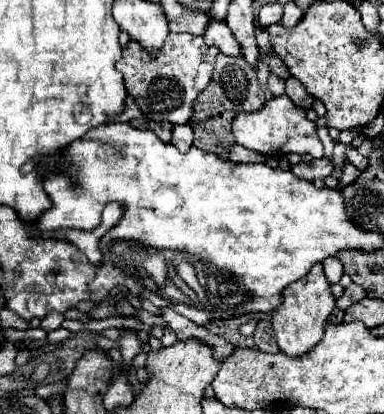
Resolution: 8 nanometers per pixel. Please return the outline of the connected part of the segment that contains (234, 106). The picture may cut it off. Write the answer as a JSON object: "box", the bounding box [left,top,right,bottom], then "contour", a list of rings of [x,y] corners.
{"box":[190,54,266,160],"contour":[[[224,54],[216,56],[216,68],[212,74],[210,84],[198,94],[198,100],[194,100],[194,116],[190,120],[190,126],[194,130],[194,144],[200,150],[214,152],[218,158],[228,160],[228,150],[234,146],[232,136],[232,120],[240,112],[256,112],[266,104],[266,94],[260,88],[260,82],[256,78],[256,70],[246,64],[242,56],[230,58]]]}

